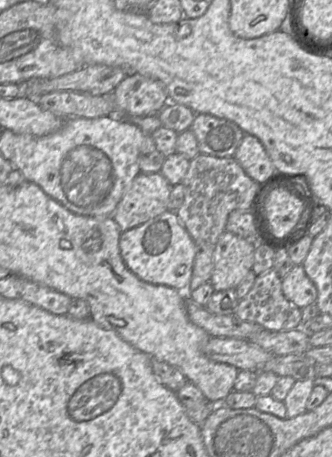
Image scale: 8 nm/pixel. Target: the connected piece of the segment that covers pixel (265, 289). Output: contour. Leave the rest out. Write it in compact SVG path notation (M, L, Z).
M273 269L256 276L249 292L238 301L235 315L269 331L301 327L301 309L285 298L281 278Z

